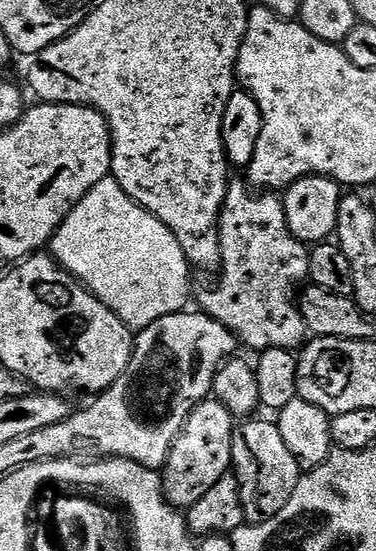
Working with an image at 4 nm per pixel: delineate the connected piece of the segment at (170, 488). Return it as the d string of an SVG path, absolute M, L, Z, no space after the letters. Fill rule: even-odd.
M205 400L192 414L180 430L165 464L160 469L162 493L171 508L189 510L193 504L200 502L220 478L231 471L232 442L236 418L218 400Z

